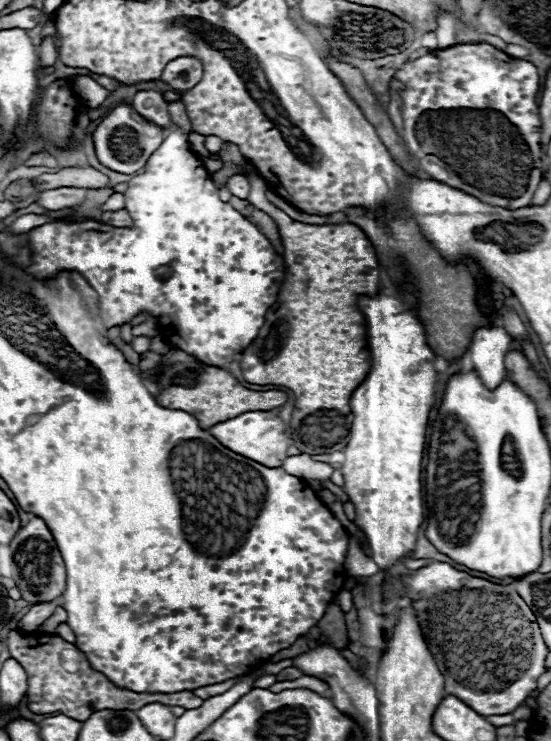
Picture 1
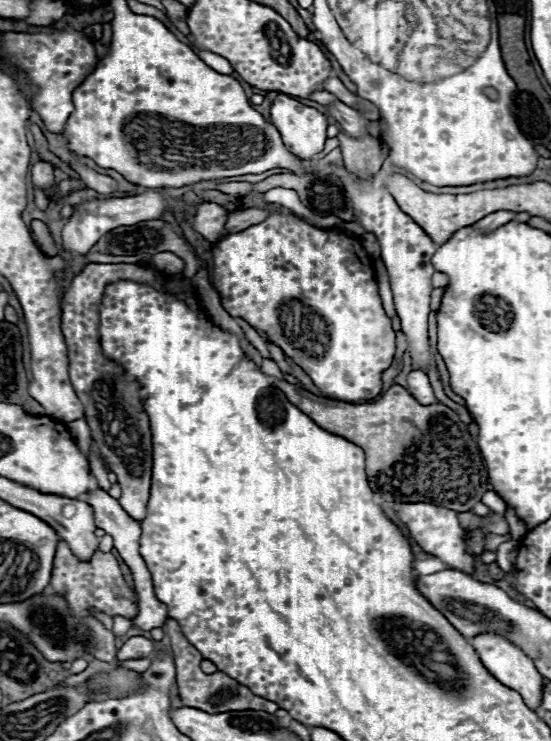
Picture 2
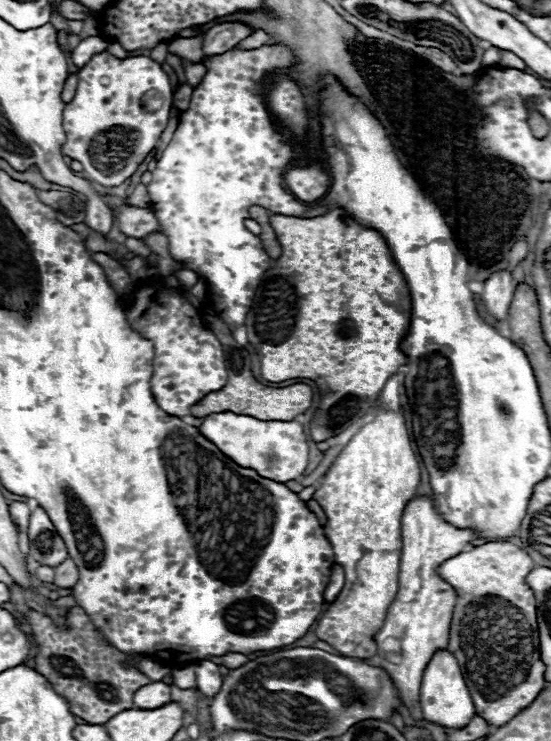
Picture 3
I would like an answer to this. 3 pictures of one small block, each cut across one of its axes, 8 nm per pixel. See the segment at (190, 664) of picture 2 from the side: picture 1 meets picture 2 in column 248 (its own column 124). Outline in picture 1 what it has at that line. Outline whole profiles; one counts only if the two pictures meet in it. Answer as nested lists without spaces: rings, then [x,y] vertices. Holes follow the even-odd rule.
[[[12,630],[8,636],[8,648],[14,660],[18,660],[26,674],[28,674],[28,708],[36,714],[48,714],[48,712],[60,712],[66,714],[74,720],[84,722],[92,712],[96,710],[140,710],[146,704],[152,702],[160,702],[164,706],[182,706],[186,710],[198,708],[202,706],[202,698],[194,696],[192,692],[180,692],[180,694],[136,694],[130,690],[120,690],[116,686],[112,686],[112,682],[108,682],[100,672],[92,670],[86,656],[70,642],[62,640],[60,636],[52,636],[52,634],[28,634],[22,636],[20,632]],[[68,652],[78,652],[78,666],[76,672],[68,672],[62,662],[66,660]]]

